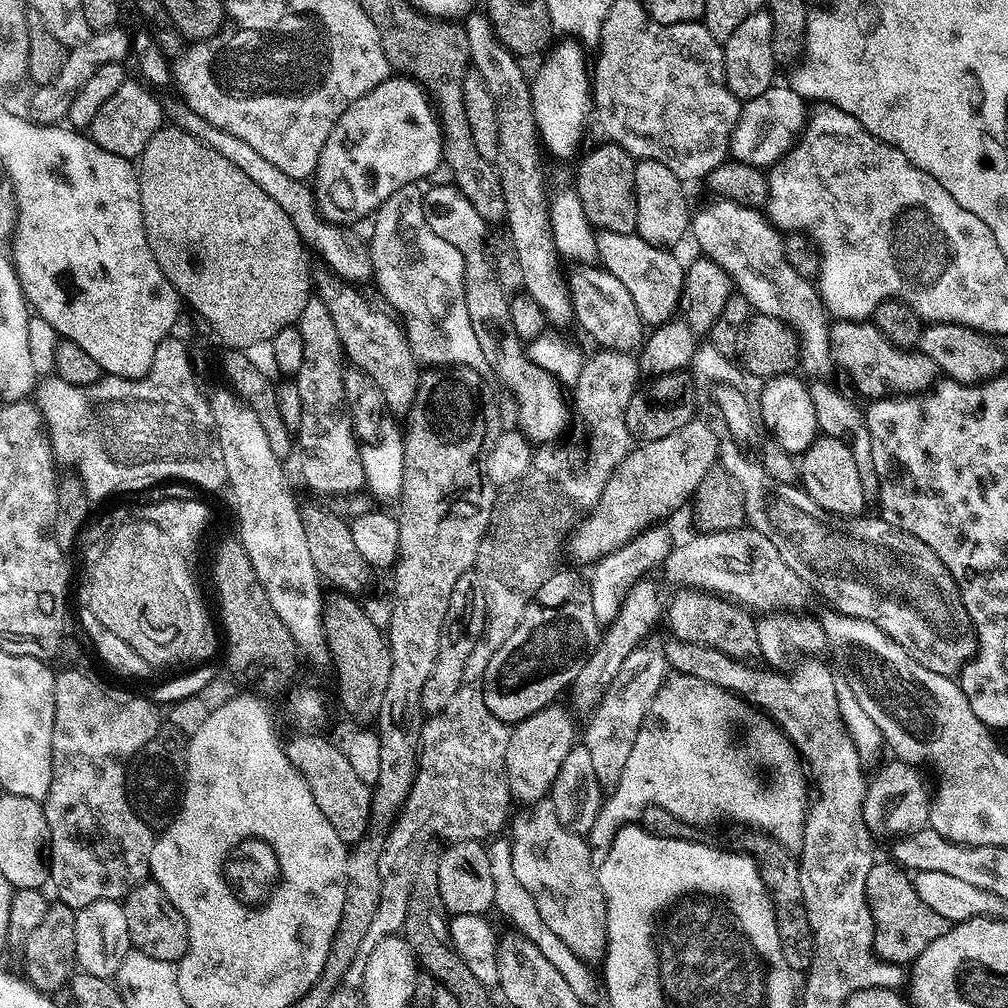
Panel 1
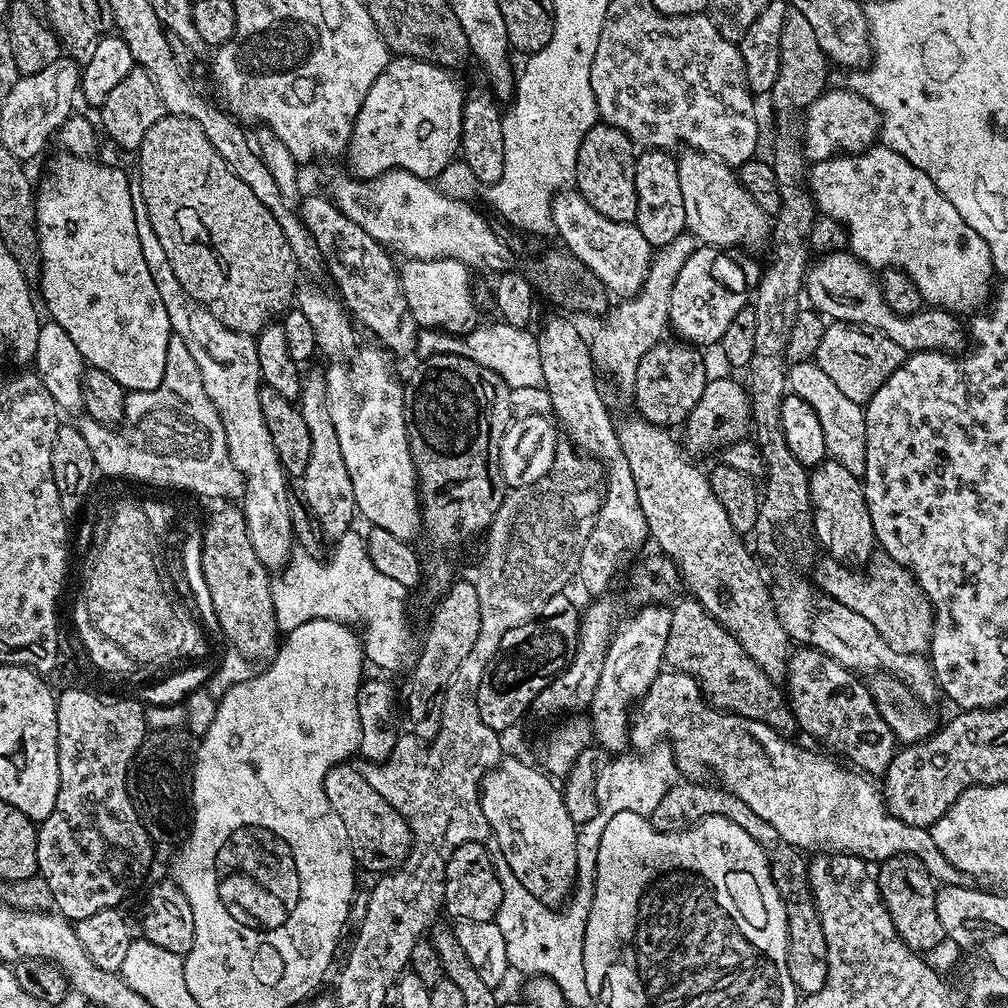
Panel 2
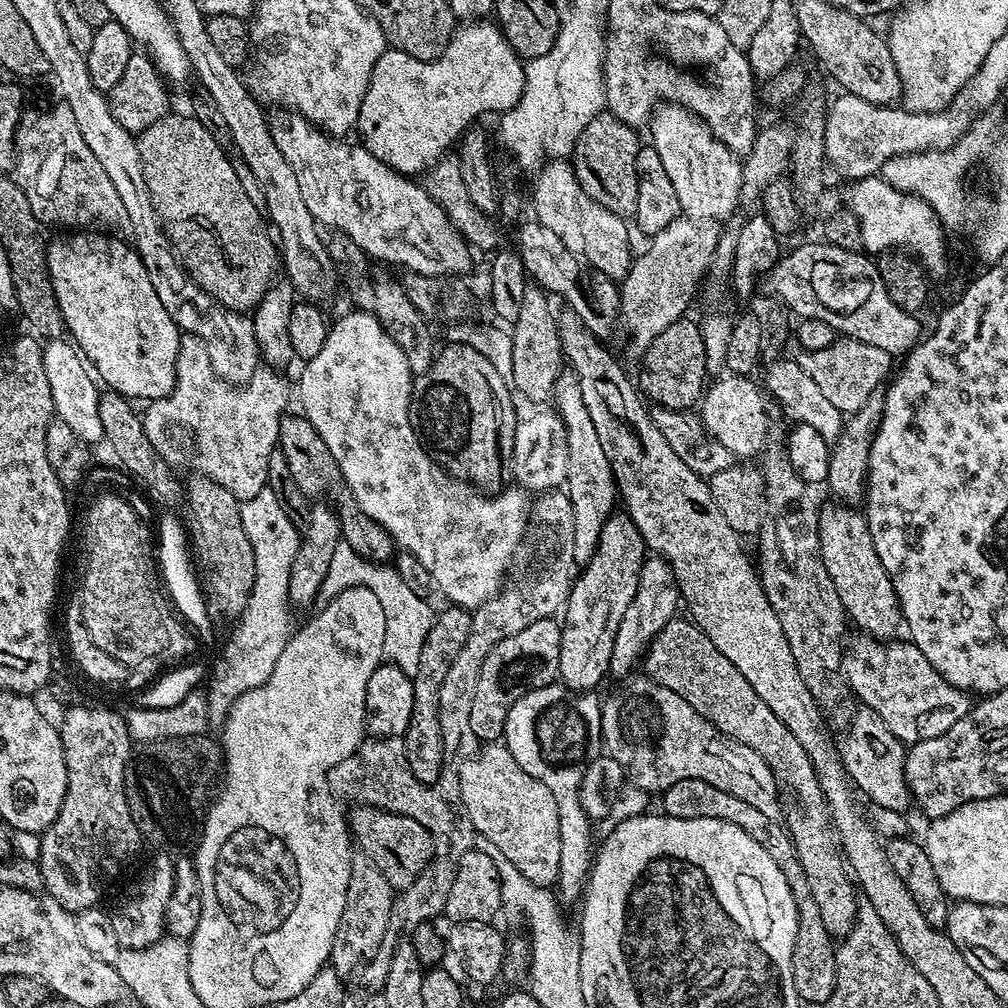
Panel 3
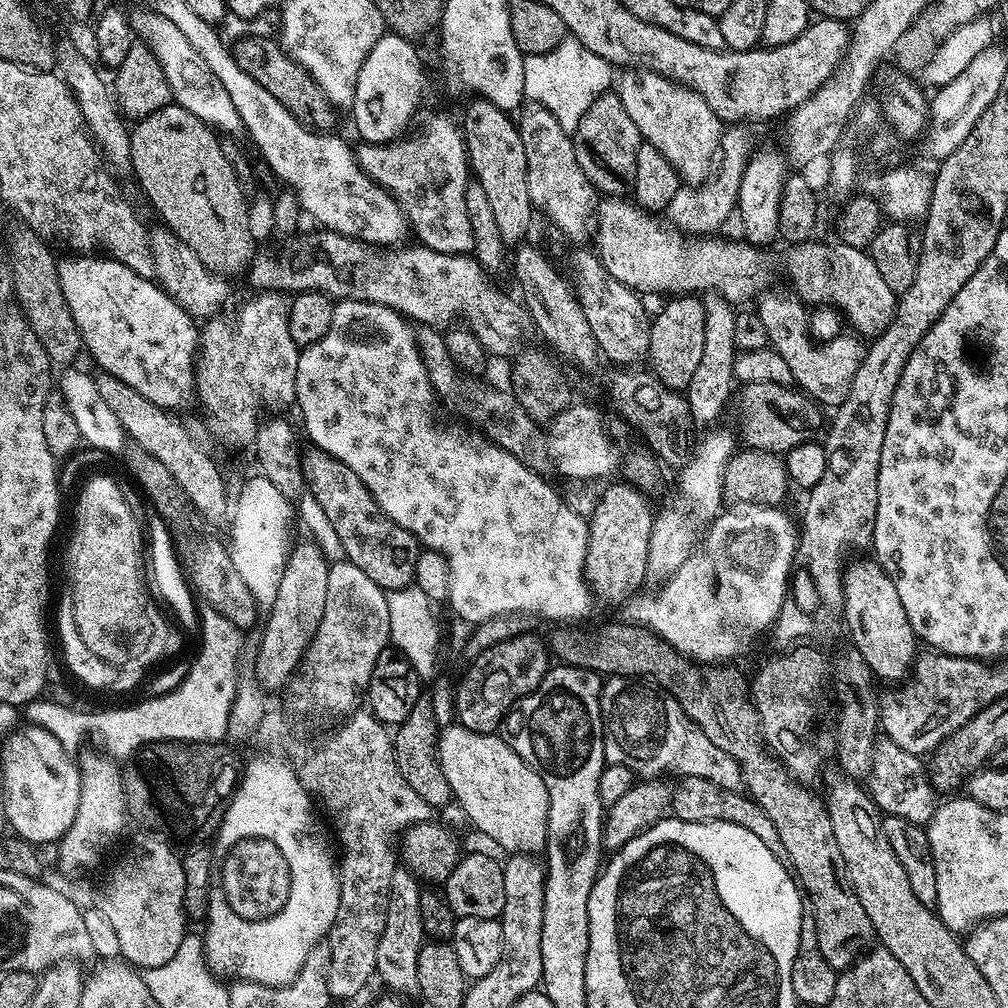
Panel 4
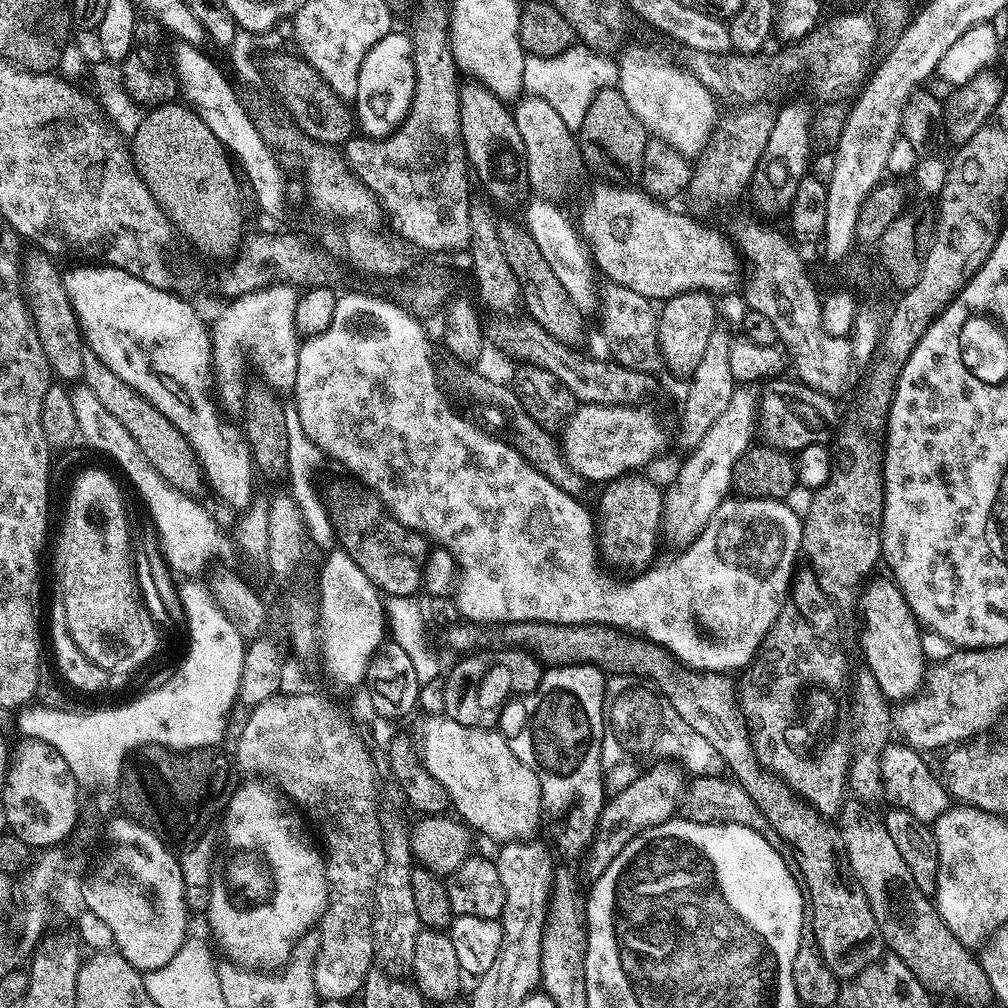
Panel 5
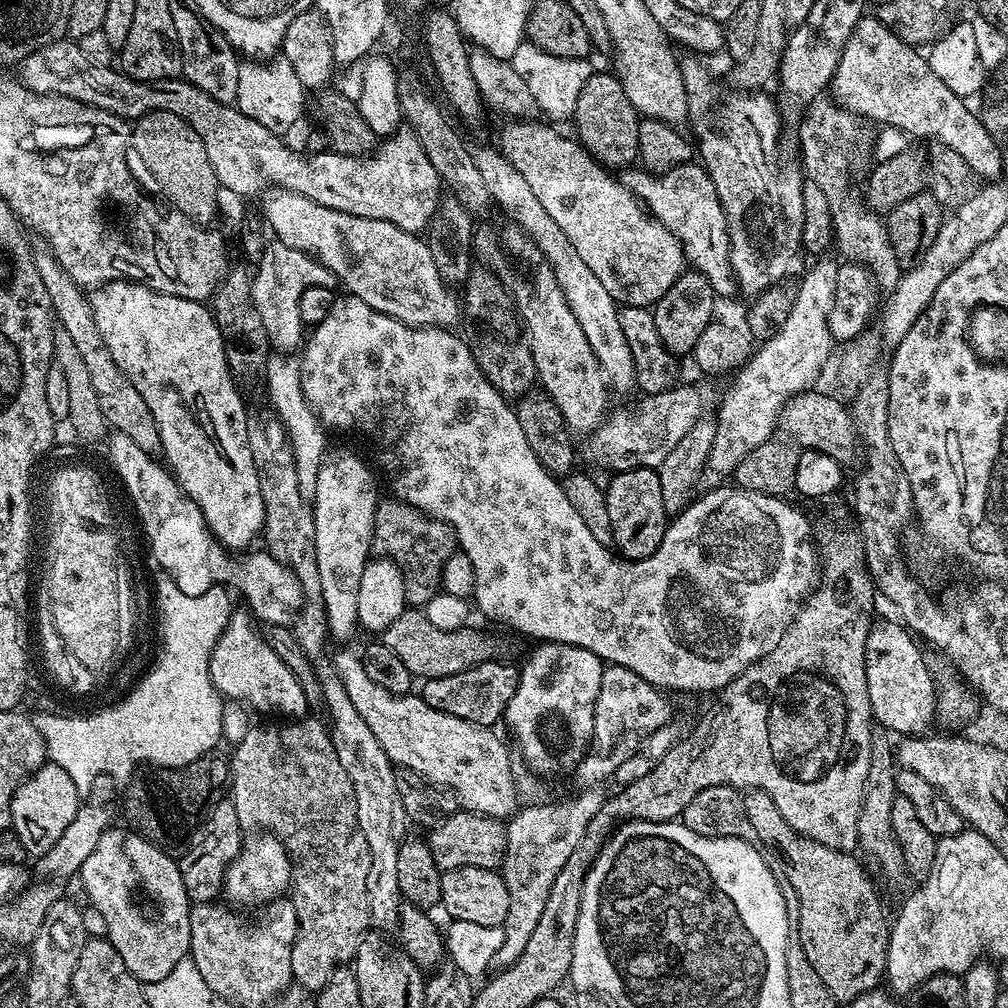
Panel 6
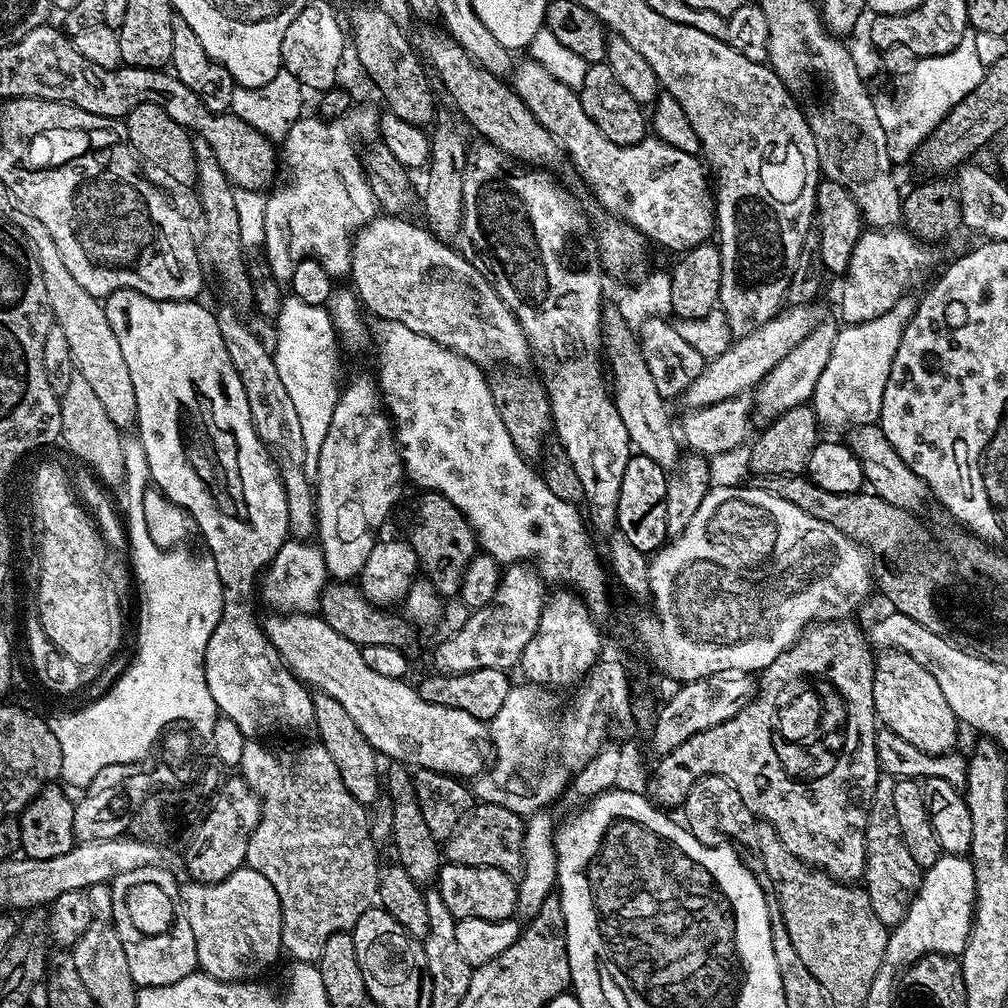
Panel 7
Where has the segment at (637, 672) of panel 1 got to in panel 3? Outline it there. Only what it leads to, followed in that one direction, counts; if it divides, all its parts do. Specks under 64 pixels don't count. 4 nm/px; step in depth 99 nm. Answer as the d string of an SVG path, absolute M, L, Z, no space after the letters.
M659 554L647 557L638 578L638 590L626 606L626 614L622 614L622 626L618 626L618 638L614 638L614 654L610 654L609 673L614 677L627 677L632 667L641 663L642 657L648 650L655 636L662 631L677 615L676 607L681 607L682 597L680 587L667 560Z

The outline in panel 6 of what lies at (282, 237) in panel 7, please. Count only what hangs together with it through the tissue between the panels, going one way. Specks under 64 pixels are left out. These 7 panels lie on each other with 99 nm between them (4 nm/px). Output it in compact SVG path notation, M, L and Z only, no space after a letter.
M277 239L268 242L252 282L252 297L258 314L262 314L262 322L268 325L269 345L276 350L292 350L288 348L294 347L296 343L299 345L300 334L306 330L302 314L298 314L298 298L302 298L302 290L309 286L335 289L337 284L336 275L315 256L286 246Z

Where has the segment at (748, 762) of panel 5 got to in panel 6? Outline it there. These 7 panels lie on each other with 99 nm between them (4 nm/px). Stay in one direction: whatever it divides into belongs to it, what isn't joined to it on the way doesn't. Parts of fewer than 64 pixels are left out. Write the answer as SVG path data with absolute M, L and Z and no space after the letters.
M748 790L743 793L742 799L746 806L746 818L750 818L750 826L754 826L756 840L773 844L788 863L788 880L796 891L796 904L800 907L800 921L794 924L795 931L796 928L800 931L798 947L806 950L806 959L810 961L810 966L814 966L818 978L826 982L826 990L830 990L838 1002L847 1002L873 991L879 985L876 983L879 980L881 983L886 976L884 967L888 957L890 920L884 917L880 896L871 878L864 873L863 866L855 860L852 852L839 852L830 846L822 846L822 842L814 842L798 834L798 830L794 830L794 826L782 818L782 810L774 806L774 798L770 794Z

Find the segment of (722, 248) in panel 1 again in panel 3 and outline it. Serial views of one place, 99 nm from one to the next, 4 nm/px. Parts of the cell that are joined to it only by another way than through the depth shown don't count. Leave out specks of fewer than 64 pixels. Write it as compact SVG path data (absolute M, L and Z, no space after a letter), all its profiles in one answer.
M664 102L652 113L650 147L658 150L662 166L670 177L674 190L678 190L678 202L683 215L699 220L724 222L740 208L742 190L742 160L729 150L707 124L683 104Z

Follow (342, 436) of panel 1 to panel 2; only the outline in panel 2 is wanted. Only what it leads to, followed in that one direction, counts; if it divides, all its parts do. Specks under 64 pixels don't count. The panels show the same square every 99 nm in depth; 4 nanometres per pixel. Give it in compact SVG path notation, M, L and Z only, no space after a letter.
M307 369L306 375L300 382L300 399L298 407L302 418L306 418L306 427L310 430L310 462L306 464L306 470L302 477L304 493L302 499L312 511L316 525L320 528L329 541L335 542L340 536L346 534L353 527L352 516L357 515L356 503L354 502L354 486L350 483L350 474L346 470L346 462L342 462L342 446L338 446L338 430L334 430L334 422L330 418L328 409L328 383L321 369Z

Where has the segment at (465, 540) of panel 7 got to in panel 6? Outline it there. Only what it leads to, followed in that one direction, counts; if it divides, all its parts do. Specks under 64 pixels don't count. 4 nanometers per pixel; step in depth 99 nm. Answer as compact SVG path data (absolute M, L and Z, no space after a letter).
M381 498L376 504L372 547L381 557L388 557L394 561L404 572L405 598L407 603L412 606L428 606L424 604L430 603L435 598L436 592L438 596L441 591L440 575L442 570L446 566L446 561L450 559L450 554L454 554L458 550L456 531L450 525L395 498Z

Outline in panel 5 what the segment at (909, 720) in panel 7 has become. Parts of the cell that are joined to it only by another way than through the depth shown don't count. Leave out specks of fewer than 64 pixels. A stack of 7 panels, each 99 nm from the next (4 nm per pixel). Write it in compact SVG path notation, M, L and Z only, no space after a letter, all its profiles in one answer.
M888 578L875 580L858 596L858 616L864 619L864 629L860 632L863 663L872 672L885 700L908 702L924 687L926 663L924 664L924 644L920 641L922 628L908 609L904 593L895 583Z

